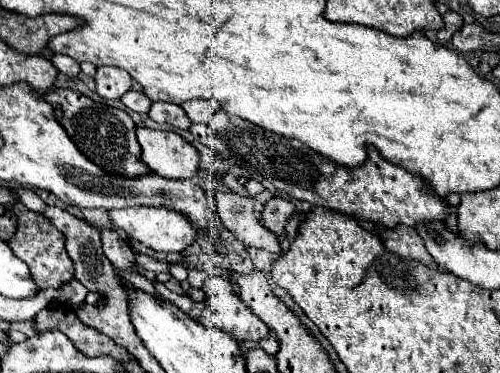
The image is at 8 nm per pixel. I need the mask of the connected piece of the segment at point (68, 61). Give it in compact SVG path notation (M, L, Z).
M53 54L53 56L51 56L51 62L53 62L53 66L55 66L59 72L63 72L63 74L67 74L67 76L77 76L77 74L79 74L79 64L77 64L73 58L65 56L65 54Z

